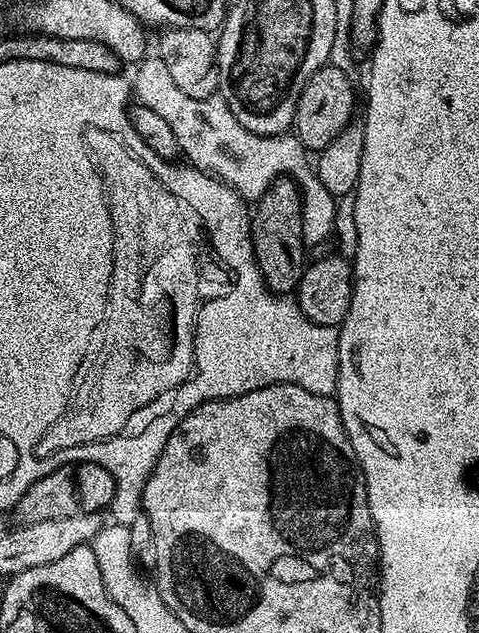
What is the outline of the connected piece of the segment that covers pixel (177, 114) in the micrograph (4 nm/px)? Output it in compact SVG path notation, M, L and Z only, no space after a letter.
M147 55L137 62L138 69L132 76L132 93L137 104L156 111L172 127L176 135L181 156L189 164L215 176L225 185L231 185L247 202L257 202L264 196L271 183L283 175L298 182L302 191L302 240L313 247L330 237L334 220L338 217L339 202L330 194L312 172L312 165L306 162L308 151L294 135L256 135L242 129L236 123L236 115L228 111L228 103L215 95L208 99L191 99L184 95L168 72L168 67L157 55Z

